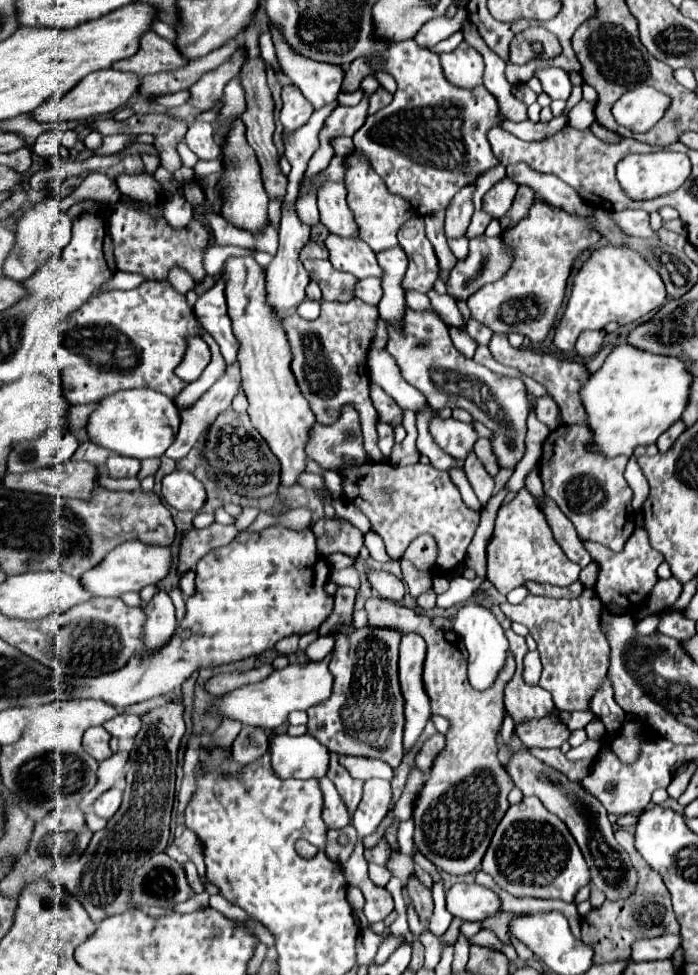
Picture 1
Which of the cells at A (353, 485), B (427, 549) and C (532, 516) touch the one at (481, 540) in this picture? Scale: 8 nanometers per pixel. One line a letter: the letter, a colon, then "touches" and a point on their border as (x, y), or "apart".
A: touches (472, 536)
B: apart
C: touches (490, 538)

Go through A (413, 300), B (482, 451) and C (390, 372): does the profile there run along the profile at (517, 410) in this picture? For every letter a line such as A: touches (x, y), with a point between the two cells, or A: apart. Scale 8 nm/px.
A: touches (422, 311)
B: touches (496, 455)
C: touches (404, 378)

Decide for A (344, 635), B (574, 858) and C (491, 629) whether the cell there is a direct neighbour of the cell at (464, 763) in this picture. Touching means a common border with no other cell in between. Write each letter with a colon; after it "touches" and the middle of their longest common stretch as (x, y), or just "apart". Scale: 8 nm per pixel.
A: touches (385, 628)
B: touches (492, 836)
C: touches (467, 664)

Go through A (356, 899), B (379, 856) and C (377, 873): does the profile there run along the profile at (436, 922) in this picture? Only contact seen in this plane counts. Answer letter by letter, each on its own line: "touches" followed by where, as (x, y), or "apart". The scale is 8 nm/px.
A: apart
B: apart
C: apart

